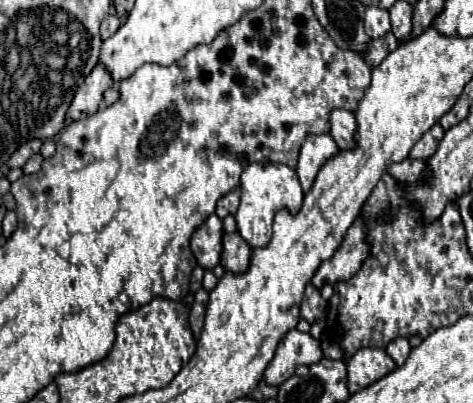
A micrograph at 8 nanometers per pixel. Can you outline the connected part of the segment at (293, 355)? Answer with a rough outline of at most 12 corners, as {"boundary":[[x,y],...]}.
{"boundary":[[290,330],[264,370],[268,386],[322,360],[320,342]]}

